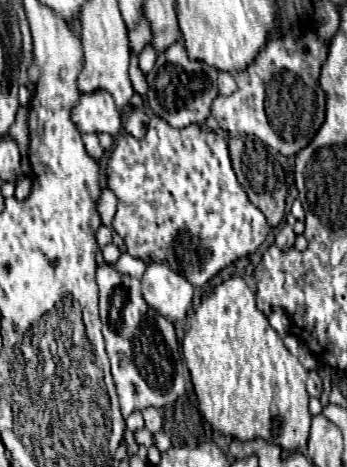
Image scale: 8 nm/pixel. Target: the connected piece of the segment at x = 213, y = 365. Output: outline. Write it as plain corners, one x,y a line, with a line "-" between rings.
230,277
218,285
212,295
202,299
200,307
190,315
190,331
182,341
182,351
192,375
200,413
216,431
240,441
260,437
284,451
294,451
306,445
310,431
306,391
308,371
294,355
290,355
280,335
270,327
266,315
256,309
254,293
242,277

